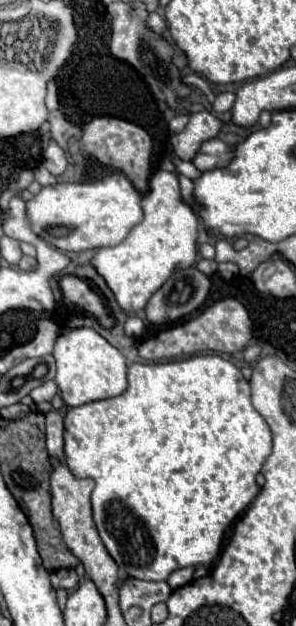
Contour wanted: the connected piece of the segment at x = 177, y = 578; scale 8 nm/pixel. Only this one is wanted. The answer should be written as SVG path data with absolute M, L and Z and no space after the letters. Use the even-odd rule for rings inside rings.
M189 566L189 568L177 568L177 570L169 576L167 584L169 584L173 590L179 588L179 586L185 586L185 584L189 584L189 582L193 580L193 572L195 572L193 566Z

